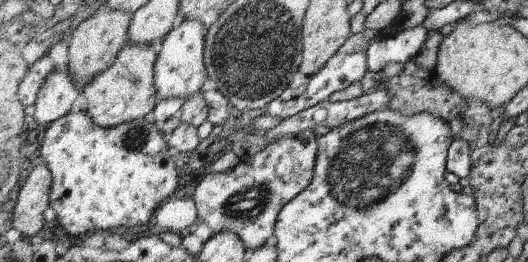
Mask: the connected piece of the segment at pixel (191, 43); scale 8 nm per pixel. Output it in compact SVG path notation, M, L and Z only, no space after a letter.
M179 20L176 26L163 38L156 63L156 88L158 98L188 99L200 91L209 78L204 51L206 50L206 26L202 21Z

